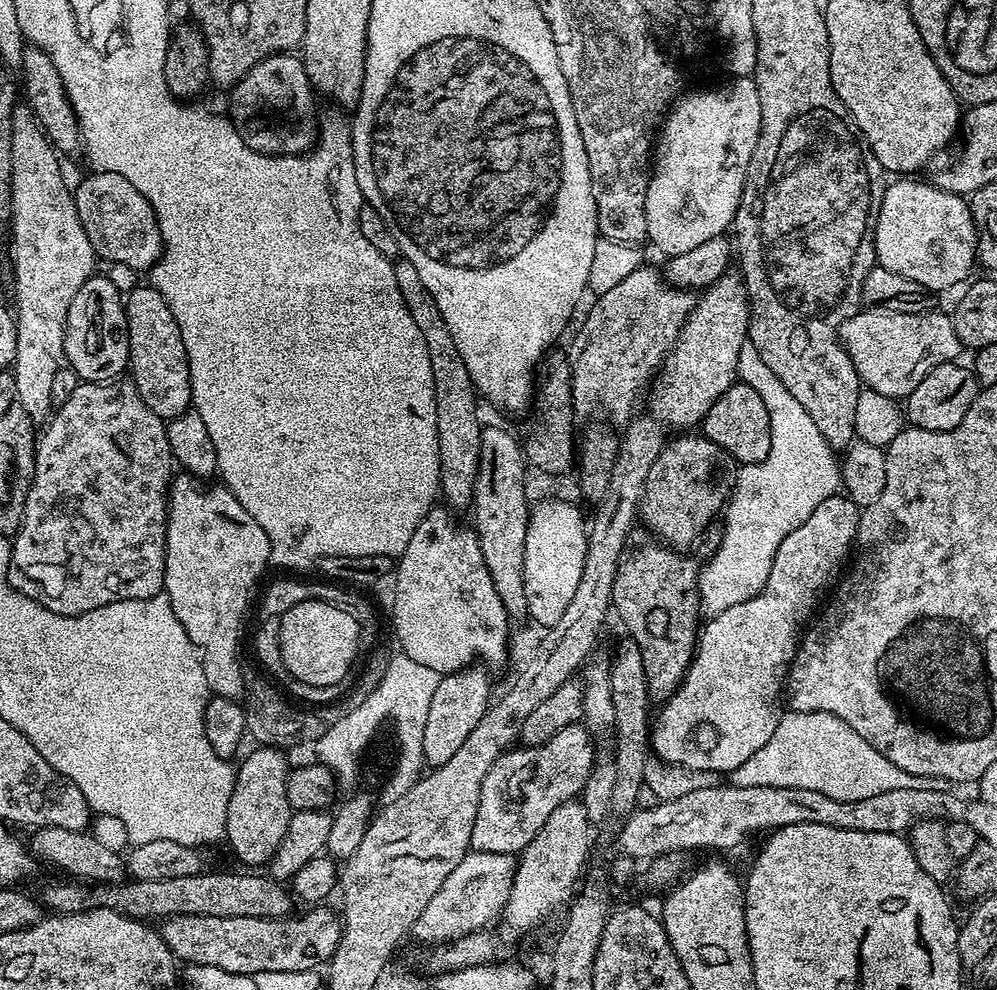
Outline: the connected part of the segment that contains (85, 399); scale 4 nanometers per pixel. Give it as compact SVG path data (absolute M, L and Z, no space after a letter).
M117 378L108 380L104 384L90 384L87 382L77 383L77 388L68 396L68 401L64 405L55 409L54 415L47 421L46 427L43 429L42 435L39 437L36 446L36 469L32 475L32 485L28 491L26 498L26 506L24 507L24 520L20 523L20 528L16 531L14 539L11 541L12 562L8 565L8 584L10 587L21 592L24 596L29 596L31 600L36 600L44 608L48 608L54 614L62 614L63 616L81 616L90 610L94 610L98 606L106 606L110 602L118 602L119 600L145 600L151 596L158 596L164 590L164 543L166 542L166 530L168 529L168 493L172 487L174 479L174 461L172 459L172 451L170 450L170 442L168 441L168 430L165 421L158 418L158 414L154 414L154 410L150 410L150 406L146 406L146 402L142 402L142 398L138 394L138 390L128 378Z

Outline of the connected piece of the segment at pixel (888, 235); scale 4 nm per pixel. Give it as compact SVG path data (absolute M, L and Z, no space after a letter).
M896 178L896 180L887 185L884 189L884 196L878 202L878 207L874 212L874 227L872 229L872 237L874 238L874 246L876 247L876 263L879 267L886 270L894 270L894 274L902 274L902 278L910 278L914 282L918 282L929 293L944 292L947 288L952 288L955 284L963 285L969 279L968 271L972 268L972 263L978 260L978 240L976 244L976 236L978 237L978 229L976 220L972 217L972 209L969 201L963 195L956 195L947 192L944 189L937 188L932 182L923 184L922 181L916 180L920 178Z

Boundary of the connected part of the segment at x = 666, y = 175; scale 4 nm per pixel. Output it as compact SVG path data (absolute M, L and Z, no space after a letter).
M732 78L729 81L729 84L724 84L721 88L704 88L701 92L685 91L669 107L666 115L663 117L662 127L659 129L658 139L654 144L654 163L650 168L648 188L644 191L646 194L644 209L646 210L647 239L649 241L652 240L653 246L658 251L664 252L663 255L665 257L686 254L686 250L694 250L694 246L702 246L702 242L710 242L710 238L725 235L733 227L736 219L736 211L740 205L742 190L746 182L746 170L750 166L750 154L754 154L754 146L758 142L760 123L762 122L762 106L758 102L758 90L756 89L755 79Z

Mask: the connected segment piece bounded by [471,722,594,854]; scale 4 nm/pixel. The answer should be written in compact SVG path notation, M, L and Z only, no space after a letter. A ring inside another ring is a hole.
M577 722L558 730L544 744L520 746L499 756L482 782L471 851L523 852L558 806L583 793L594 763L591 738L589 729Z

